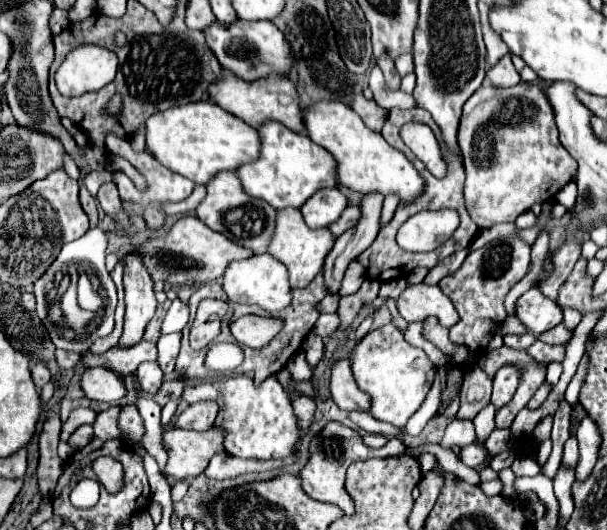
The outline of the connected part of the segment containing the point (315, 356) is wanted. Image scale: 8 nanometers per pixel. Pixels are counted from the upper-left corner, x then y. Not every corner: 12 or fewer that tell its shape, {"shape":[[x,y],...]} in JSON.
{"shape":[[311,331],[303,345],[307,361],[315,367],[323,357],[323,341]]}

